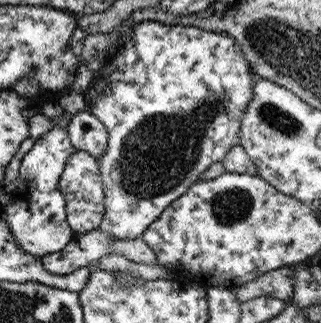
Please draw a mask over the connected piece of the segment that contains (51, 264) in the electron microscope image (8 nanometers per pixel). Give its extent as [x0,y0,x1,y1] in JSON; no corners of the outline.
[41,228,115,276]

